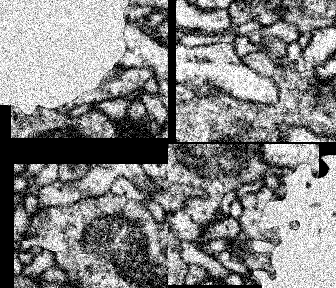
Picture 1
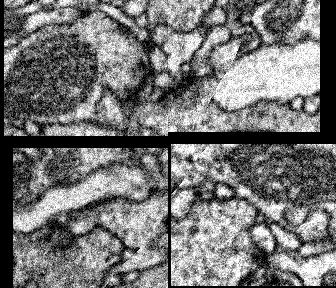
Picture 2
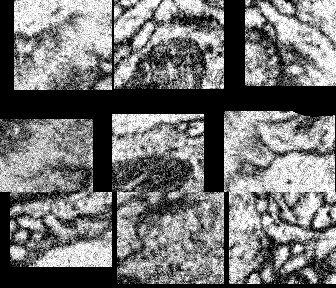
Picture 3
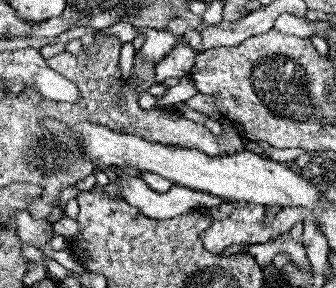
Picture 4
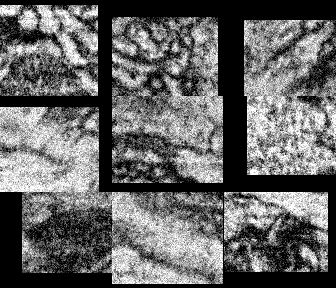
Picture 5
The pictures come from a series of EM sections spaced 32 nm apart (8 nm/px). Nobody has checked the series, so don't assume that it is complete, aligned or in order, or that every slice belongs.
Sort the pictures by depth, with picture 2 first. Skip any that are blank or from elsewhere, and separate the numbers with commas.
2, 5, 3, 1, 4

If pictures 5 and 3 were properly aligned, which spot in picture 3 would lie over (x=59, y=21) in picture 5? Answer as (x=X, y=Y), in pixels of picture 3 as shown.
(x=156, y=7)

